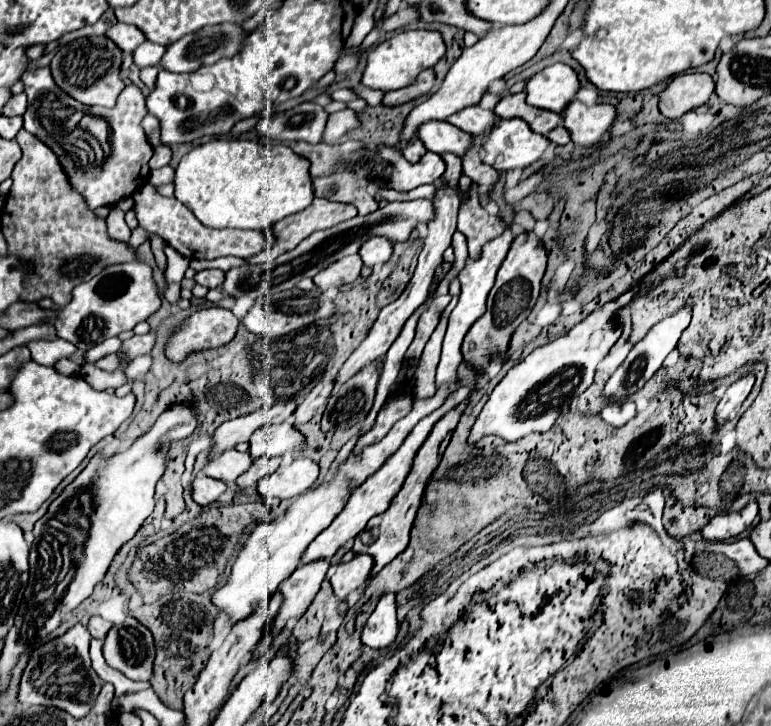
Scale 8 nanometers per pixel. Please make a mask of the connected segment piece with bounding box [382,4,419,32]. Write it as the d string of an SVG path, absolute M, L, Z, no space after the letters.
M402 5L396 13L385 20L382 26L382 32L391 32L400 28L404 28L412 20L418 17L418 9Z

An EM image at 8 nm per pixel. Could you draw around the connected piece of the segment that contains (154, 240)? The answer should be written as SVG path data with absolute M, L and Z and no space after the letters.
M152 234L150 236L150 241L152 252L155 256L157 266L165 270L167 267L167 261L166 256L164 254L164 248L166 247L167 243L164 241L163 238L159 237L156 234Z

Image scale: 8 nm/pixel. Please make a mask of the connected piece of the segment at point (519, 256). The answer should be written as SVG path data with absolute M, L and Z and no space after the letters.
M524 232L513 238L507 256L497 272L495 286L487 296L487 312L469 328L461 346L463 360L469 362L475 370L483 372L495 354L505 354L509 350L515 328L529 316L539 298L539 284L545 272L545 262L547 252L543 250L536 235Z

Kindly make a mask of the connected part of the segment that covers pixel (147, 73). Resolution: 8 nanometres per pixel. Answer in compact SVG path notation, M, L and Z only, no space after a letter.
M150 66L140 70L140 78L142 82L152 90L155 87L155 82L159 68L157 66Z

